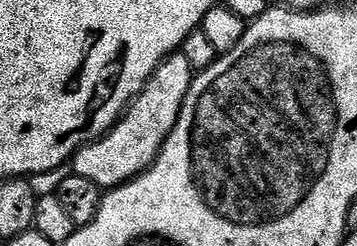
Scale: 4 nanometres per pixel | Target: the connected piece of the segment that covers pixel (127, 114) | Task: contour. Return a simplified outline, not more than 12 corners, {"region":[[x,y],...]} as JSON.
{"region":[[183,52],[71,159],[104,192],[156,163],[190,92]]}

